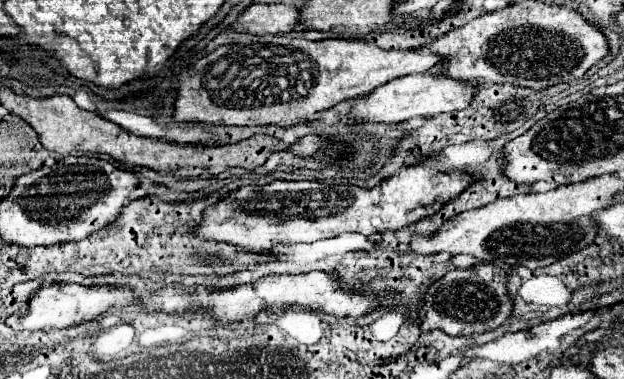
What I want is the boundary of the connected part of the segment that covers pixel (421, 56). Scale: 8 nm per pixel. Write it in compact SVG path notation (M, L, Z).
M250 36L244 42L218 46L208 56L196 60L178 76L174 102L176 122L204 122L220 126L266 126L288 122L310 122L314 112L328 110L344 100L370 94L376 86L408 74L424 74L436 66L438 56L418 50L382 50L366 40L304 40L284 36Z

